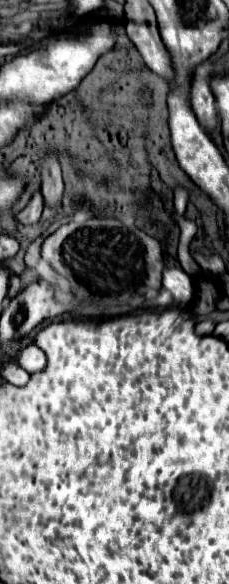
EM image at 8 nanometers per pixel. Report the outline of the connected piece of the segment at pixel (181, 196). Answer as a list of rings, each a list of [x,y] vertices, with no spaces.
[[[176,188],[174,190],[173,203],[177,216],[184,215],[188,201],[189,201],[189,197],[186,190],[183,190],[183,188]]]

